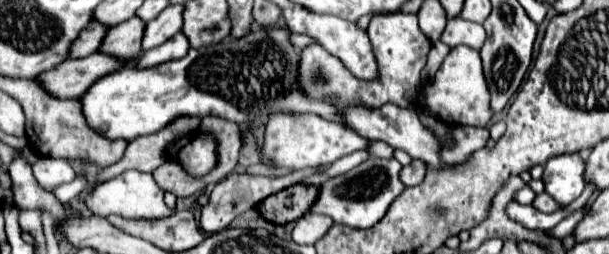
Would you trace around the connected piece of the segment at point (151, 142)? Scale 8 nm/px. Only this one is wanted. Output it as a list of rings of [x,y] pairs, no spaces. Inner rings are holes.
[[[178,117],[172,123],[168,123],[166,127],[162,127],[158,133],[144,135],[144,137],[130,141],[124,157],[118,163],[114,163],[112,167],[102,169],[98,173],[98,181],[112,179],[126,169],[138,169],[138,171],[152,173],[154,169],[158,169],[166,161],[166,153],[164,153],[166,145],[170,141],[174,141],[174,137],[178,137],[186,131],[198,129],[200,121],[202,121],[200,117]]]

